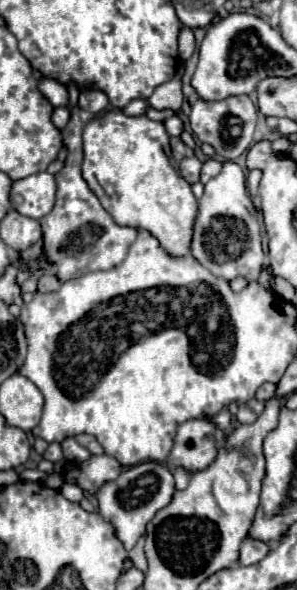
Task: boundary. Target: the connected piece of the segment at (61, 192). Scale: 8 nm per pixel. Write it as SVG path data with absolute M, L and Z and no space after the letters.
M73 108L69 124L61 130L63 140L69 148L69 156L65 160L65 168L55 174L57 180L57 202L51 210L51 214L43 216L39 222L43 226L43 248L47 260L55 262L59 266L59 278L61 282L79 278L87 272L95 270L111 270L123 262L127 256L127 250L131 242L137 236L137 230L117 226L113 218L103 210L95 194L87 188L87 184L81 178L81 160L83 160L83 150L81 150L81 132L83 126L77 118L79 108Z

